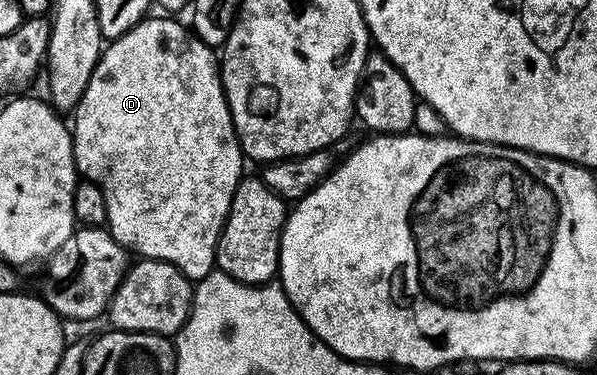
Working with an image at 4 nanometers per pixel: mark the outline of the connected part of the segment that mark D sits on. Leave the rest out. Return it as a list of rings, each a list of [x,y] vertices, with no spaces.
[[[145,17],[134,29],[122,33],[122,37],[111,40],[100,52],[100,60],[90,77],[87,89],[82,93],[79,105],[76,106],[74,118],[71,120],[72,152],[76,158],[77,172],[87,182],[96,183],[98,189],[106,197],[106,213],[108,214],[107,230],[129,252],[146,259],[160,259],[163,263],[174,265],[190,281],[205,279],[216,267],[216,246],[220,240],[220,230],[228,216],[236,186],[245,174],[246,156],[240,150],[240,139],[236,135],[236,126],[232,124],[232,114],[228,108],[228,99],[224,95],[224,85],[220,82],[220,68],[213,48],[204,44],[187,26],[175,23],[175,18]]]

